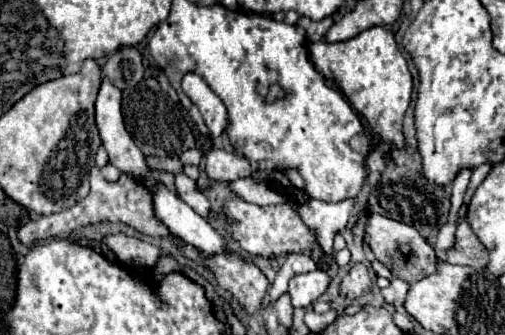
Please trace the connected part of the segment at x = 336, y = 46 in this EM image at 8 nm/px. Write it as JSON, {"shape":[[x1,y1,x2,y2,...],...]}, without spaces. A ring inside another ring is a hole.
{"shape":[[373,26,345,42,313,42,309,44,309,56,315,68,325,78,337,84,337,88,343,92,349,104,367,120,379,140,403,148,405,140,401,124,411,100,413,78,389,28]]}

